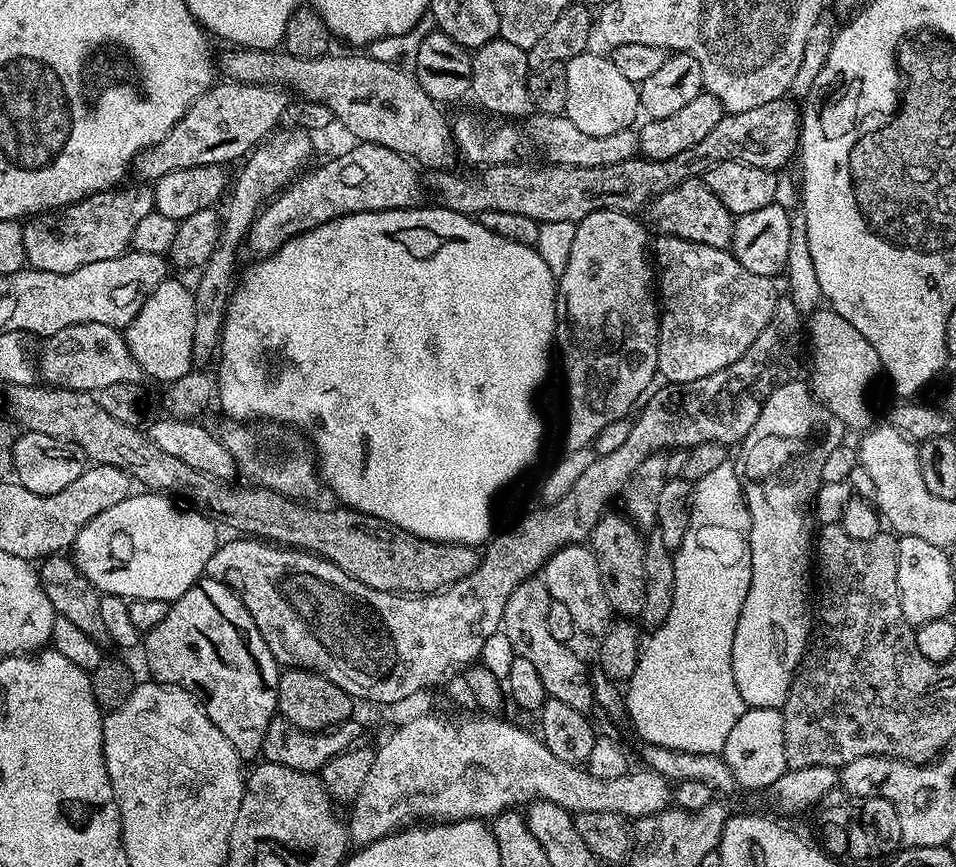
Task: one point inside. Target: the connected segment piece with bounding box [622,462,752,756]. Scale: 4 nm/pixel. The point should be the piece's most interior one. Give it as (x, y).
(682, 695)

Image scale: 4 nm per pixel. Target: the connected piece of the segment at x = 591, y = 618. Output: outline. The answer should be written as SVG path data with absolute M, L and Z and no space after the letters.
M566 544L551 556L543 566L542 579L553 600L567 606L574 618L577 633L600 638L612 625L614 613L602 594L602 578L598 578L598 562L591 547L584 544Z

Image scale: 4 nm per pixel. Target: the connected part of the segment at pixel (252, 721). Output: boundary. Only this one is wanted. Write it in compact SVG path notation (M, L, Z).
M197 580L190 590L186 590L186 594L169 603L166 618L162 618L162 622L158 622L158 626L143 637L143 648L148 668L152 671L151 679L161 684L173 684L195 696L210 722L226 734L241 761L255 761L261 755L266 730L278 712L276 699L282 668L274 654L270 654L262 634L258 634L258 626L254 626L254 618L250 618L238 596L217 580Z

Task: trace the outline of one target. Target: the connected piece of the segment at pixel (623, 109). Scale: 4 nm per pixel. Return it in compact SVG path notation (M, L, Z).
M589 50L577 58L565 61L565 64L567 68L564 114L578 130L595 137L606 137L607 134L618 134L618 130L632 128L637 123L636 116L641 115L639 87L630 82L630 78L624 77L607 55L600 56Z

